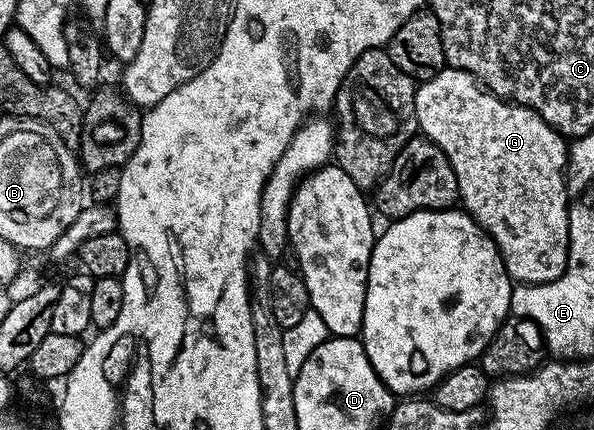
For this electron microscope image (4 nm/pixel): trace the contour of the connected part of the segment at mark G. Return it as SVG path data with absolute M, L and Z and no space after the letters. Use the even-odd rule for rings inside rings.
M445 67L429 81L416 86L416 123L419 132L434 142L450 159L458 179L458 201L492 237L508 276L521 285L545 285L566 271L568 262L568 167L569 142L525 105L503 101L488 92L471 73Z

